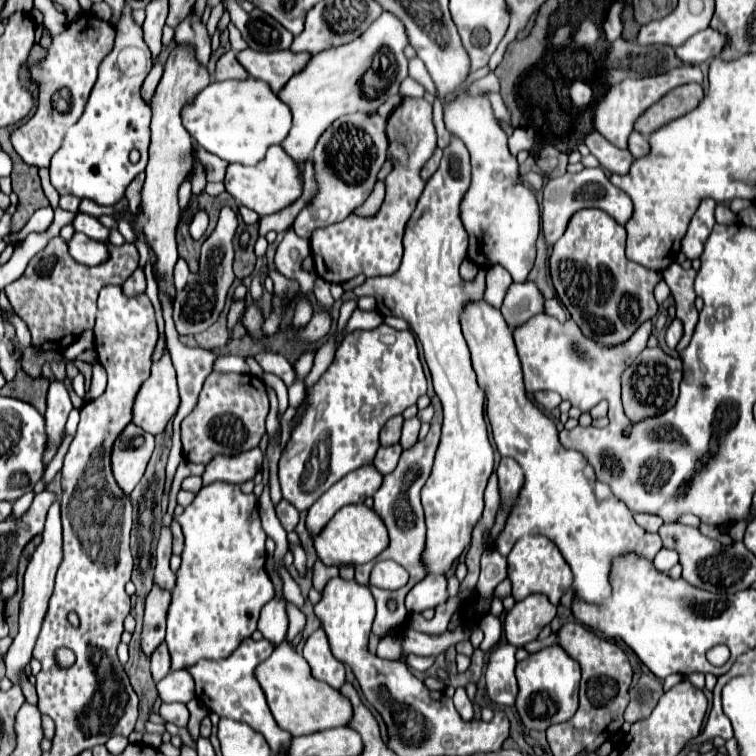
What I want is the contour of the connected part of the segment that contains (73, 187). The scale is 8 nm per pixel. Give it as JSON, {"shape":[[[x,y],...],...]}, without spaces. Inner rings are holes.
{"shape":[[[129,5],[123,7],[121,17],[117,21],[117,37],[113,51],[101,61],[99,65],[99,77],[97,85],[93,87],[93,93],[89,95],[89,101],[85,105],[85,113],[81,119],[69,127],[61,149],[51,159],[51,185],[59,191],[59,195],[75,195],[79,199],[87,197],[95,201],[97,205],[115,205],[125,197],[127,185],[133,181],[133,177],[141,171],[145,171],[147,165],[147,149],[149,149],[149,121],[151,121],[151,109],[141,99],[141,85],[153,65],[153,57],[149,53],[149,47],[143,39],[141,25],[135,23]]]}

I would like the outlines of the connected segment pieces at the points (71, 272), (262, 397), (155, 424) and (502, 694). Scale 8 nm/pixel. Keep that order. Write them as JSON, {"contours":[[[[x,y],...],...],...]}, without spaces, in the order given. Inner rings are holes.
{"contours":[[[[55,237],[29,261],[25,273],[5,287],[15,313],[27,323],[31,331],[31,345],[37,353],[63,351],[73,341],[77,341],[85,329],[95,325],[99,291],[105,285],[123,285],[127,277],[133,275],[139,265],[137,247],[133,243],[125,243],[121,247],[109,243],[107,249],[109,261],[95,267],[77,265],[77,261],[73,261],[67,253],[67,243],[61,237]]],[[[213,371],[203,385],[195,409],[181,423],[181,441],[185,459],[207,465],[213,455],[237,455],[259,445],[265,433],[269,399],[265,385],[255,375],[217,373]]],[[[166,347],[159,361],[153,363],[149,379],[141,385],[133,403],[133,423],[143,431],[157,435],[165,431],[167,421],[179,409],[179,387],[175,369]]],[[[499,643],[487,663],[487,691],[493,703],[503,705],[503,707],[513,707],[515,705],[515,695],[517,695],[517,683],[515,683],[515,651],[517,647],[509,643]]]]}

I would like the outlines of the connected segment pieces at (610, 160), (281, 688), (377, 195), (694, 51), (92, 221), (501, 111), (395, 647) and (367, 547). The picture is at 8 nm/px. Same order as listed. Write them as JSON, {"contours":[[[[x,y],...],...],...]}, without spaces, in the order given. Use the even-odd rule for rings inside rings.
{"contours":[[[[597,131],[585,137],[585,145],[589,147],[591,155],[597,157],[597,161],[607,173],[625,175],[633,163],[633,155],[627,149],[617,149],[615,145],[605,141],[605,137],[601,137]]],[[[286,640],[271,653],[269,659],[257,665],[255,675],[267,697],[267,705],[275,715],[277,725],[295,737],[347,725],[353,715],[351,703],[341,697],[337,689],[325,685],[323,681],[317,681],[311,675],[311,669],[303,655],[299,655]]],[[[379,181],[364,204],[354,210],[353,213],[363,217],[373,217],[379,211],[379,207],[383,203],[383,197],[385,197],[385,183]]],[[[711,27],[699,31],[689,41],[685,41],[681,47],[675,49],[677,59],[683,63],[701,63],[709,57],[717,57],[725,45],[725,37]]],[[[81,211],[75,213],[73,229],[85,233],[87,237],[91,237],[95,241],[107,241],[107,237],[109,237],[109,231],[99,223],[99,219],[95,219],[95,217],[87,215],[87,213],[81,213]]],[[[485,91],[485,95],[487,95],[487,97],[489,97],[489,101],[491,101],[493,115],[495,115],[497,119],[501,119],[501,121],[509,123],[509,111],[507,111],[507,107],[503,105],[501,95],[499,95],[499,93],[493,93],[493,91]]],[[[393,635],[393,637],[383,637],[381,643],[377,645],[377,655],[383,657],[383,659],[397,659],[401,655],[401,643],[399,639]]],[[[345,505],[341,507],[333,519],[325,525],[321,533],[313,537],[313,547],[317,557],[325,565],[363,565],[375,559],[389,545],[389,535],[385,523],[377,517],[377,513],[365,505]]]]}

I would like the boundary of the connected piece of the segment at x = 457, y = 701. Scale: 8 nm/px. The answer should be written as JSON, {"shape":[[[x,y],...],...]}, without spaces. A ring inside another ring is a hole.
{"shape":[[[459,687],[456,689],[453,695],[453,703],[463,721],[471,721],[473,719],[473,703],[469,701],[465,688]]]}

